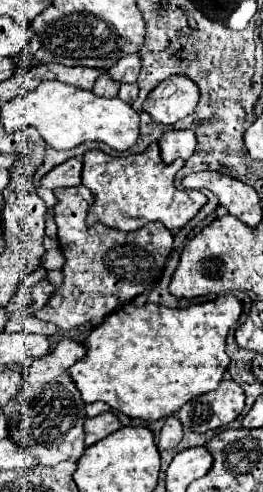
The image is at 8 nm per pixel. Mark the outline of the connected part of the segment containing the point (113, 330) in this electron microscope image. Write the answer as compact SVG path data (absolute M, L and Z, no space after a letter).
M233 294L219 296L205 304L193 304L189 308L165 308L152 303L139 307L123 306L89 332L89 336L83 340L87 354L69 368L69 376L81 392L85 404L101 400L125 416L145 422L167 418L191 398L211 392L219 386L223 372L231 362L225 354L225 338L229 328L239 320L241 310L243 306Z

